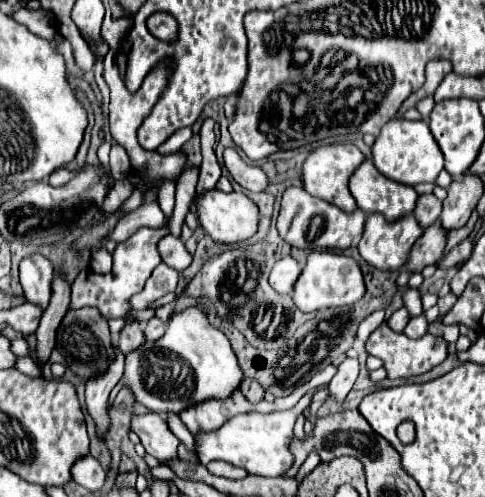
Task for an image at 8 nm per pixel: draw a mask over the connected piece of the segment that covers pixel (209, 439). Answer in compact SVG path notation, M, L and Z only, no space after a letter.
M319 386L306 393L300 402L284 412L272 412L272 414L260 414L260 412L248 412L248 414L238 414L230 418L220 430L204 436L196 436L198 442L198 456L200 462L206 466L210 460L224 460L232 462L234 466L246 468L250 474L262 474L262 476L284 476L292 464L294 456L290 452L292 444L292 428L296 418L308 408L316 392L325 389L327 386Z

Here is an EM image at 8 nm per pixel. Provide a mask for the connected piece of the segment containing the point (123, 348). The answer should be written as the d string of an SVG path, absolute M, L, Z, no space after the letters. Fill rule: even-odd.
M132 322L124 326L124 330L120 332L120 340L118 340L118 348L122 354L128 354L128 352L134 352L136 348L140 348L144 344L144 334L142 334L142 328L138 322Z

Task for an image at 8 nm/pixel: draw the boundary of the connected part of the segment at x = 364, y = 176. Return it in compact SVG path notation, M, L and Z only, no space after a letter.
M372 160L360 164L350 178L350 192L358 202L358 208L364 212L378 212L388 222L412 214L418 194L412 186L394 182L382 176Z

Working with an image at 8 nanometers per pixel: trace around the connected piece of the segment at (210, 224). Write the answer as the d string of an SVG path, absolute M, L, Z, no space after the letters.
M210 190L200 200L196 200L196 216L200 226L210 234L210 238L218 244L236 244L252 238L258 230L260 222L260 210L258 206L242 192L220 192Z

